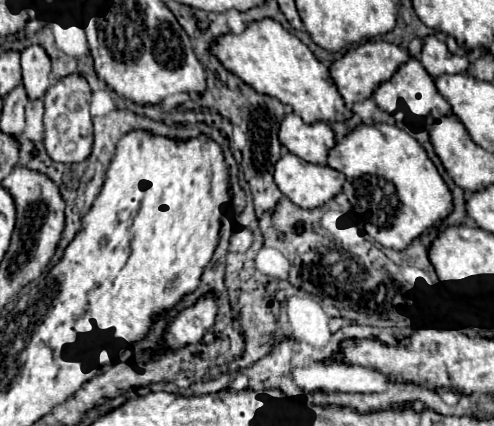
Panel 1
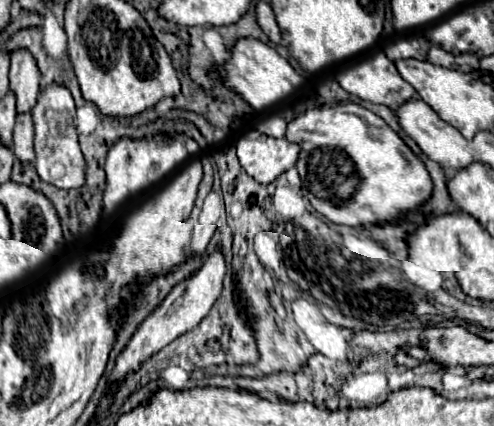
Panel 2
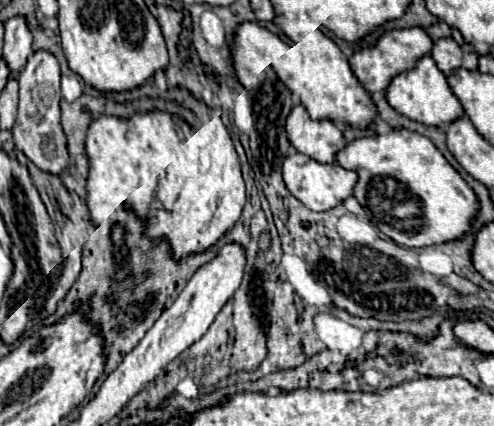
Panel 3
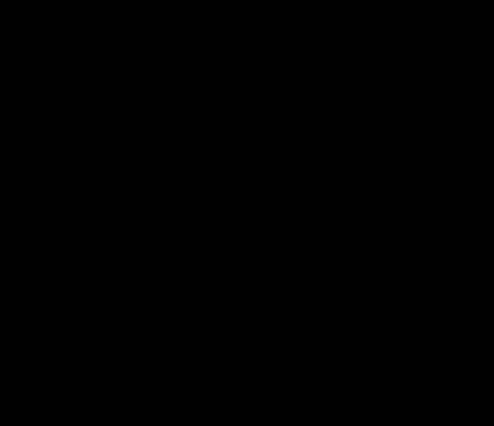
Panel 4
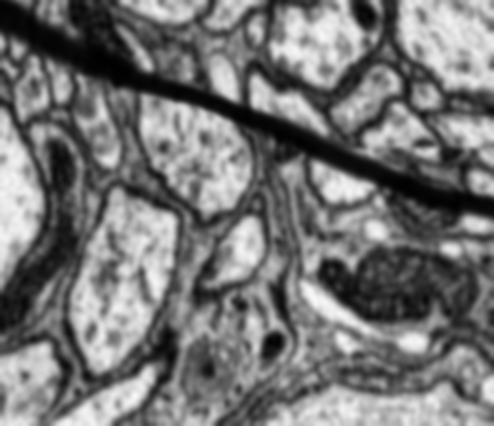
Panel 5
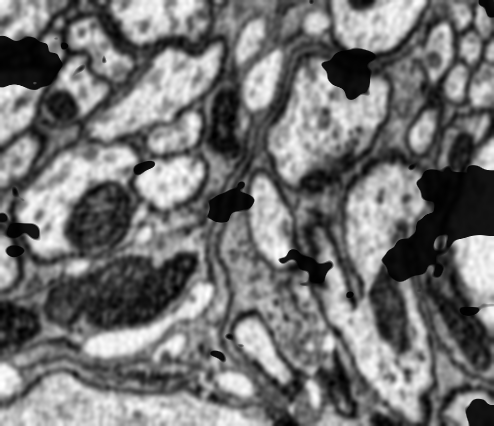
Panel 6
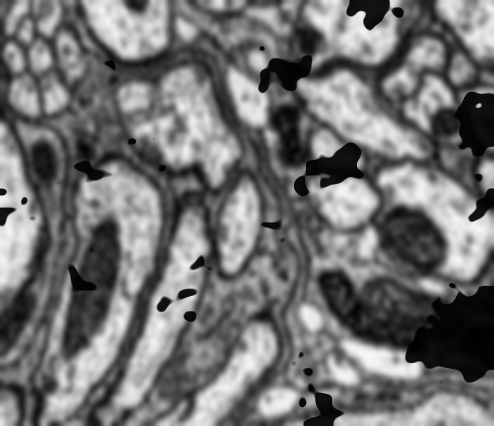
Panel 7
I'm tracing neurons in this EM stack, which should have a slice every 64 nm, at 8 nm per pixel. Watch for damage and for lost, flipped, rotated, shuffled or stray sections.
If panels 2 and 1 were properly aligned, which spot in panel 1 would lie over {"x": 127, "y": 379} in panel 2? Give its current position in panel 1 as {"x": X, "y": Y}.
{"x": 119, "y": 387}

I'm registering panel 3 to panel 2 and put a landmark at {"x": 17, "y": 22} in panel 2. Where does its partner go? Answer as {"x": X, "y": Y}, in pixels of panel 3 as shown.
{"x": 9, "y": 2}

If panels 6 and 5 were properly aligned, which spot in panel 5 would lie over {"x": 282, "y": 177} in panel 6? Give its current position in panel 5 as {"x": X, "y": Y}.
{"x": 242, "y": 187}

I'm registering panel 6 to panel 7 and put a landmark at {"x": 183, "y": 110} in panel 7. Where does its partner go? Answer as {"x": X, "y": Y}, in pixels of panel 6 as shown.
{"x": 322, "y": 93}

